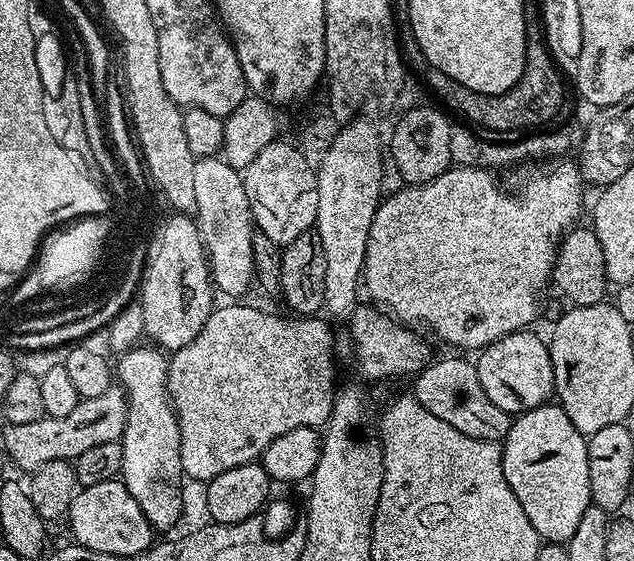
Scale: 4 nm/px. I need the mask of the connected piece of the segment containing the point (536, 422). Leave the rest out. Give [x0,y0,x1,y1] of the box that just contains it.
[501,404,592,543]

